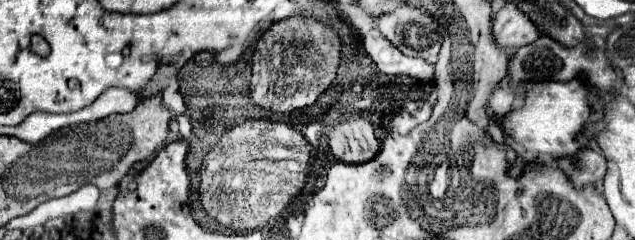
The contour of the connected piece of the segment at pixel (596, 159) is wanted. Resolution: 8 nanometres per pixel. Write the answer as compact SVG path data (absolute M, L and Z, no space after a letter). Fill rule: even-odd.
M585 148L585 152L579 154L579 168L573 168L571 164L567 164L567 160L559 160L559 168L565 172L569 182L577 190L581 190L585 186L599 188L603 184L603 176L607 174L605 156L599 152L593 152L589 148Z

